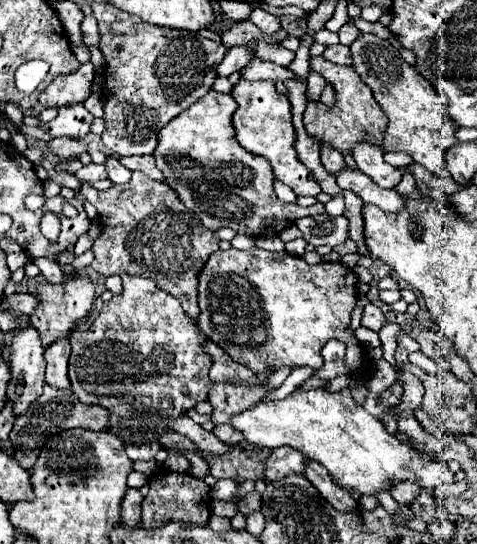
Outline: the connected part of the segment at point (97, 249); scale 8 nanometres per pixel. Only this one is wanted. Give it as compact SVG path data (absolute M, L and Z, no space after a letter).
M132 172L128 184L112 184L104 192L82 184L80 194L96 206L102 226L102 234L92 246L94 260L90 266L104 278L112 274L152 278L160 288L178 298L184 312L196 320L200 314L198 274L208 256L218 250L220 238L204 228L192 210L188 210L164 182L152 180L140 172Z

